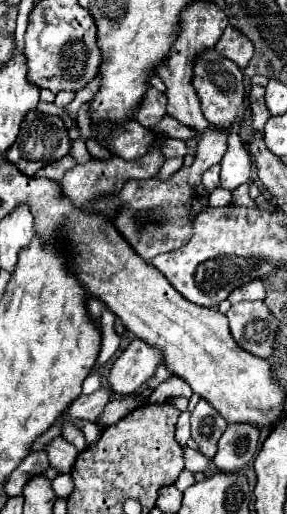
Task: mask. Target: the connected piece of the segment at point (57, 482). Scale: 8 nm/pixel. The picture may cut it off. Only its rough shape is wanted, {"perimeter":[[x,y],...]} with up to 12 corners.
{"perimeter":[[69,475],[53,479],[53,491],[57,497],[67,497],[73,489]]}

